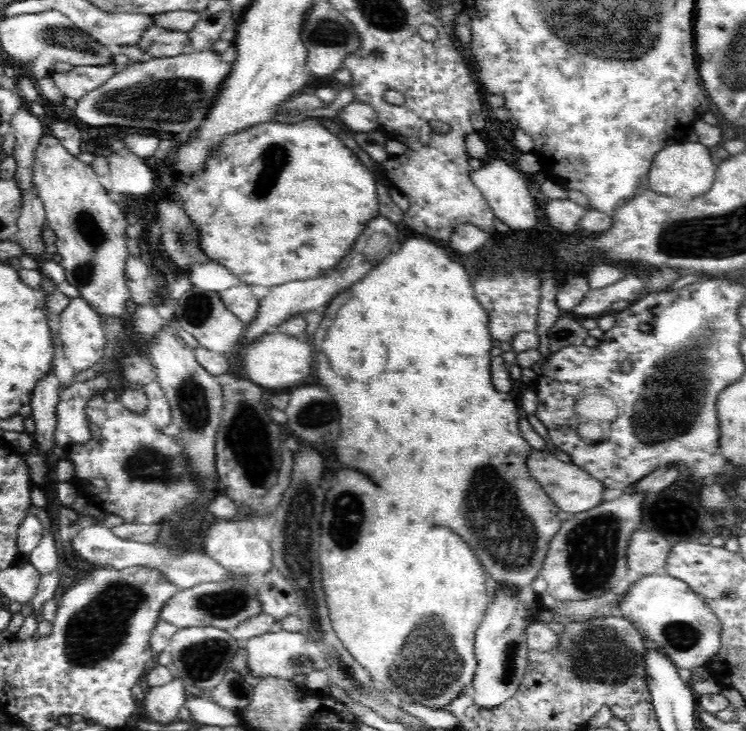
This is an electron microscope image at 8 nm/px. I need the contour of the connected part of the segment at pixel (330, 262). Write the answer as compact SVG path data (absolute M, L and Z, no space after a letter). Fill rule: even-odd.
M302 120L298 124L282 124L282 122L263 122L252 128L241 130L231 137L228 137L218 148L205 160L205 169L196 171L191 175L186 175L183 179L177 181L173 179L171 190L177 198L180 199L184 207L184 211L190 217L190 221L196 225L196 229L200 230L200 238L202 238L202 250L218 260L220 264L224 264L226 268L230 268L240 282L246 285L262 285L267 287L278 286L294 280L306 280L306 278L316 278L320 276L320 270L328 270L332 268L338 258L344 258L350 248L354 246L358 234L362 234L362 230L366 228L366 222L376 218L378 212L378 194L376 194L376 182L372 178L372 172L358 160L358 156L338 138L334 136L330 130L326 130L322 124L318 124L316 120ZM242 206L260 206L264 210L268 210L268 214L260 214L260 218L256 218L256 222L252 224L238 224L234 216L242 216Z

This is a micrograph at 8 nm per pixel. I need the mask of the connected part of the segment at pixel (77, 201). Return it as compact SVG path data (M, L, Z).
M44 132L31 166L33 186L45 208L48 226L56 233L54 244L65 269L65 280L78 287L101 319L124 314L124 304L131 298L124 277L126 258L126 219L118 202L107 194L103 179L89 164L70 154L52 132Z

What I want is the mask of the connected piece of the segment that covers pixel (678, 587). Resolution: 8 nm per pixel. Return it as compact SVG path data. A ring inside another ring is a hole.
M657 572L641 576L631 585L630 590L616 607L620 609L622 617L636 625L645 641L654 643L654 647L664 651L670 661L674 662L678 668L692 669L698 666L706 666L722 648L722 641L720 641L722 625L720 625L714 611L710 609L710 605L704 601L704 597L698 592L691 590L688 583L679 578L674 578L672 575Z

